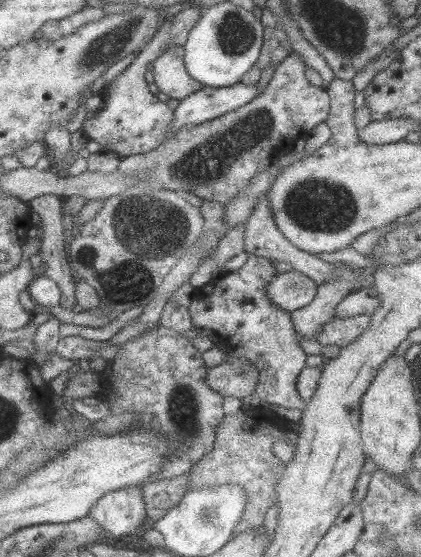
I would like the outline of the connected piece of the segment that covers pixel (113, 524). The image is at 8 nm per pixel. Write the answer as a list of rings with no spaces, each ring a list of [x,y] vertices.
[[[130,486],[123,490],[112,491],[99,505],[94,507],[91,517],[114,537],[126,537],[137,533],[149,519],[145,488]]]

